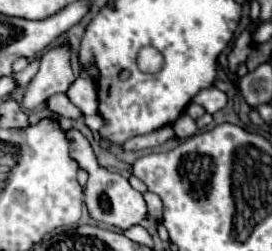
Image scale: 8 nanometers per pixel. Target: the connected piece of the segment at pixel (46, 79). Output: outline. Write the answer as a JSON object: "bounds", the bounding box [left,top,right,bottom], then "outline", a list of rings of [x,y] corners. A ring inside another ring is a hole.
{"bounds":[23,41,75,111],"outline":[[[65,41],[63,45],[45,51],[45,55],[41,57],[39,73],[31,79],[23,105],[31,111],[39,109],[49,97],[65,93],[73,85],[73,81],[75,75],[71,69],[71,43]]]}

